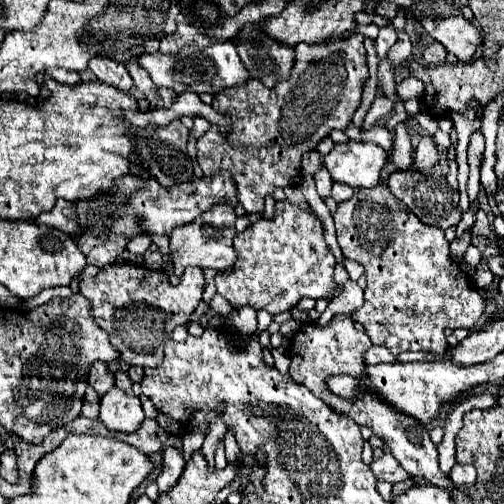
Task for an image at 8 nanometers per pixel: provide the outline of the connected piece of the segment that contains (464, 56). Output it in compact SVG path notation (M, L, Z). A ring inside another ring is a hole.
M450 16L442 20L424 18L420 24L432 40L440 42L460 62L470 62L470 56L474 56L482 44L482 32L464 20L464 16Z

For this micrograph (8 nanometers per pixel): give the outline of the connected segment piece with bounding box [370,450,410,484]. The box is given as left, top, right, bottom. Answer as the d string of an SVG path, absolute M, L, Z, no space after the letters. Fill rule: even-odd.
M384 450L384 454L370 464L370 468L374 470L374 476L378 480L386 480L390 484L396 484L396 482L410 478L410 474L398 464L398 460L394 460L394 456L388 450Z

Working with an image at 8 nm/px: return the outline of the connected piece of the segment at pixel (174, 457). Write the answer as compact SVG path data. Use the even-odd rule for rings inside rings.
M166 446L162 456L164 456L162 472L158 474L156 482L160 486L160 492L168 492L170 486L174 486L178 482L178 478L182 476L186 462L184 462L184 456L182 456L182 450L178 450L174 446Z

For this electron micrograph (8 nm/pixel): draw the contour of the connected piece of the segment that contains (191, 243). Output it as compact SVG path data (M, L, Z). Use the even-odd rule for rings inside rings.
M226 204L214 206L206 214L198 216L194 222L186 226L178 226L170 234L170 258L174 264L174 274L182 276L184 268L196 266L196 268L214 268L214 270L226 270L236 262L236 252L232 246L232 238L236 236L234 228L236 216L234 210Z

